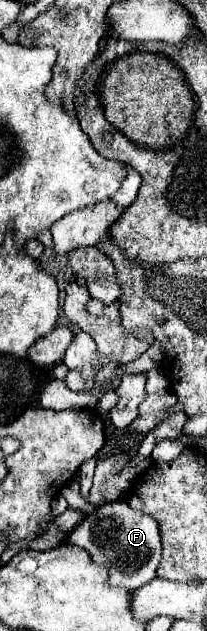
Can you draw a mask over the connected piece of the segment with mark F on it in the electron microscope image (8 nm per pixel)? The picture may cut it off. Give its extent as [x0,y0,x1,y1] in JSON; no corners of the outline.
[67,501,161,591]

